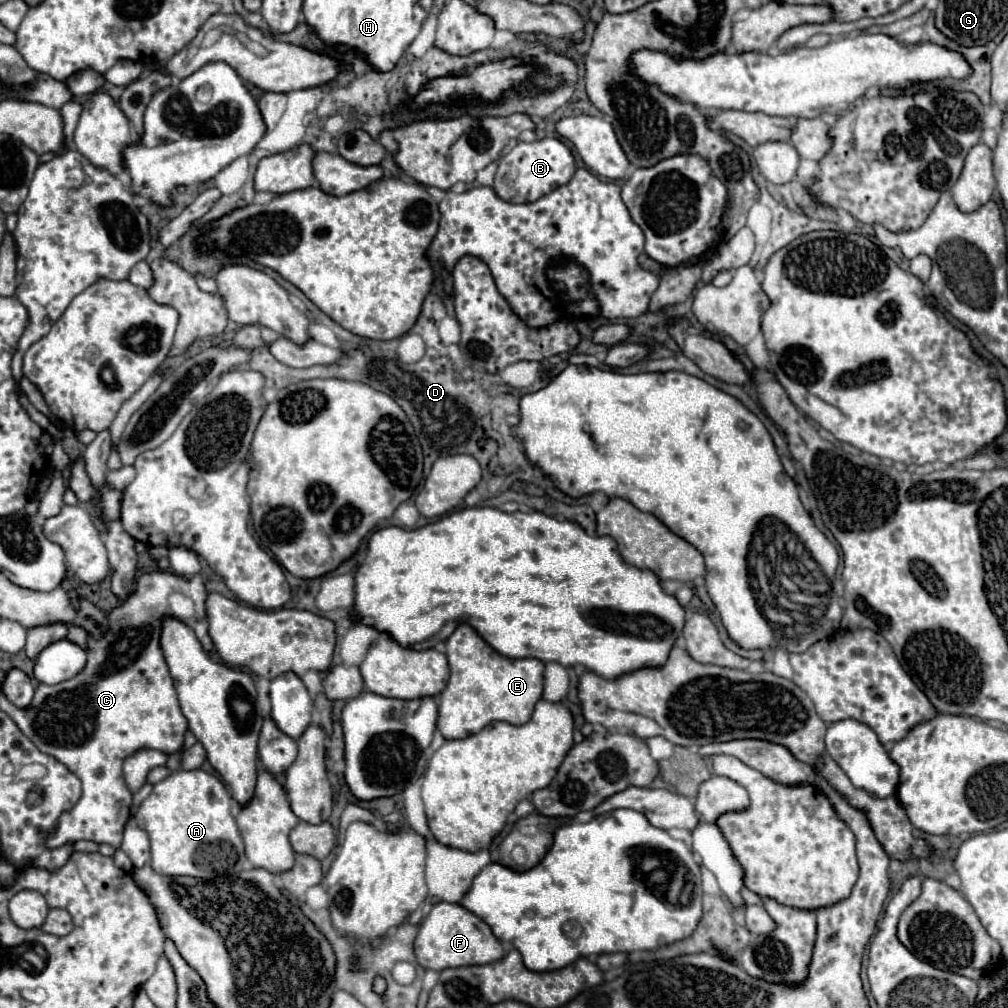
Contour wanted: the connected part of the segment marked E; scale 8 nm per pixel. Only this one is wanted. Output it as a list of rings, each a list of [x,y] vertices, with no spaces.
[[[460,624],[454,634],[446,640],[446,658],[450,664],[450,680],[444,692],[440,694],[438,706],[438,730],[444,738],[466,738],[476,734],[484,726],[492,722],[510,722],[510,724],[526,724],[534,712],[536,702],[542,696],[542,674],[544,662],[536,658],[506,658],[498,654],[470,624]]]

